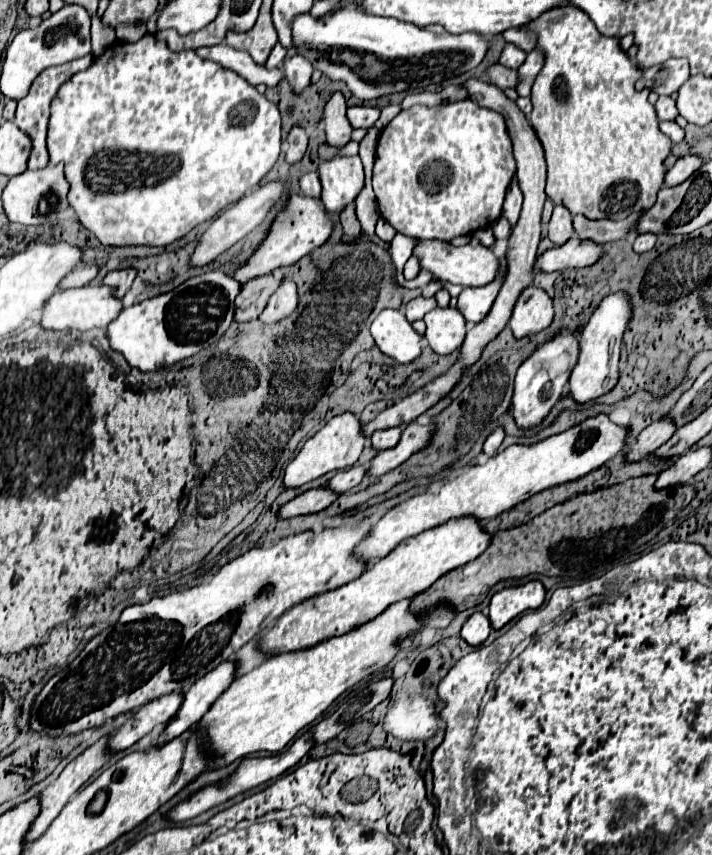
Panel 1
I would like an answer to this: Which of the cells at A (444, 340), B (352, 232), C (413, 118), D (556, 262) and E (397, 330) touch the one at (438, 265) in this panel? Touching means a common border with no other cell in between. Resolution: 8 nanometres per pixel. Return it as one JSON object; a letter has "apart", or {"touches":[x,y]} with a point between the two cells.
{"A":"apart","B":"apart","C":{"touches":[432,238]},"D":"apart","E":"apart"}

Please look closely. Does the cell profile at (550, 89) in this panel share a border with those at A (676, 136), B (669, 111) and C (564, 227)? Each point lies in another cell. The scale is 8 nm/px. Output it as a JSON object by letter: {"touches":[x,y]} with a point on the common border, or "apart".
{"A":{"touches":[664,134]},"B":{"touches":[656,112]},"C":{"touches":[565,207]}}

